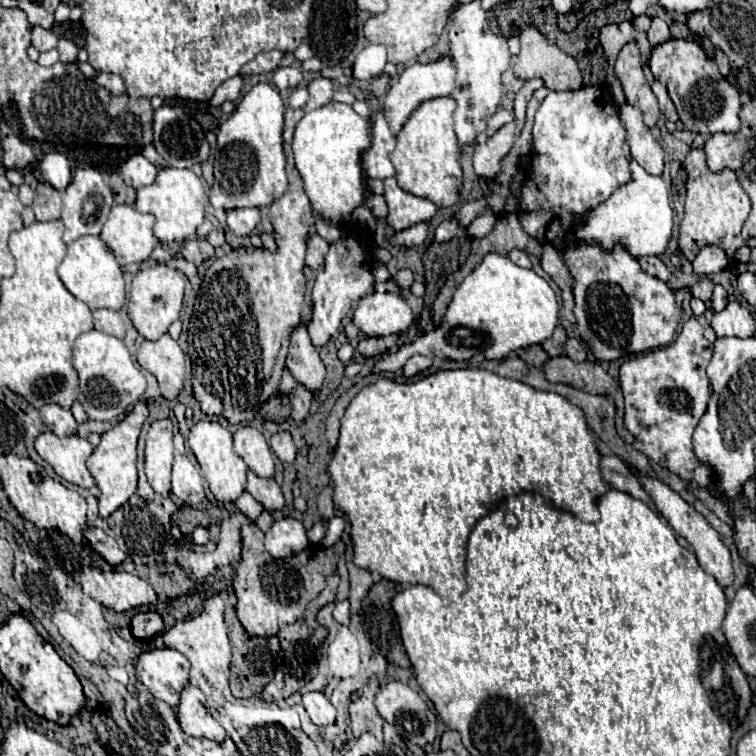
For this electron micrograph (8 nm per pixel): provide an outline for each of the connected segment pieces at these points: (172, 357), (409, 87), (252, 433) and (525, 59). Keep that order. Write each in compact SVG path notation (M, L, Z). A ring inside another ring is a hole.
M164 334L154 342L144 340L136 358L142 368L154 374L162 396L166 400L174 400L184 382L184 352L170 334Z
M440 58L438 62L432 62L432 64L416 62L412 66L408 66L398 76L398 80L390 86L386 102L384 102L384 116L386 116L386 122L392 130L392 134L396 136L400 132L400 128L406 124L406 120L412 116L412 112L422 102L428 102L428 100L434 100L440 96L450 96L454 90L454 74L456 74L456 70L454 70L454 62L450 58Z
M240 426L234 432L234 452L246 462L246 466L258 476L274 476L272 450L264 436L252 426Z
M526 24L522 30L520 30L520 42L522 42L522 48L520 48L520 54L518 54L518 60L514 64L514 74L522 80L532 80L532 78L542 78L546 82L546 88L548 90L576 90L582 86L582 72L576 64L574 58L570 58L568 54L564 54L556 44L548 42L536 26L532 24Z

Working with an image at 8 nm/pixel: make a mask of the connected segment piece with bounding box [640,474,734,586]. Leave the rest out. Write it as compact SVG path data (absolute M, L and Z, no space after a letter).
M640 474L640 484L644 484L644 488L648 488L648 494L652 496L652 500L656 504L656 510L666 518L666 522L670 524L670 528L692 546L692 550L694 550L694 554L696 554L702 570L708 572L708 574L712 574L720 586L730 586L732 580L734 580L730 550L722 544L718 532L704 520L704 516L698 514L692 504L688 504L678 492L674 492L664 482Z

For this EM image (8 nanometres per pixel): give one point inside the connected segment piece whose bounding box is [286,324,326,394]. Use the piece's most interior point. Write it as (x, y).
(304, 364)

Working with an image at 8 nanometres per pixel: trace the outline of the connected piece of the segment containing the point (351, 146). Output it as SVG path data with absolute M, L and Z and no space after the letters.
M330 102L308 112L296 126L292 152L304 180L312 210L330 226L340 228L364 200L364 178L360 154L370 146L370 124L348 104Z

